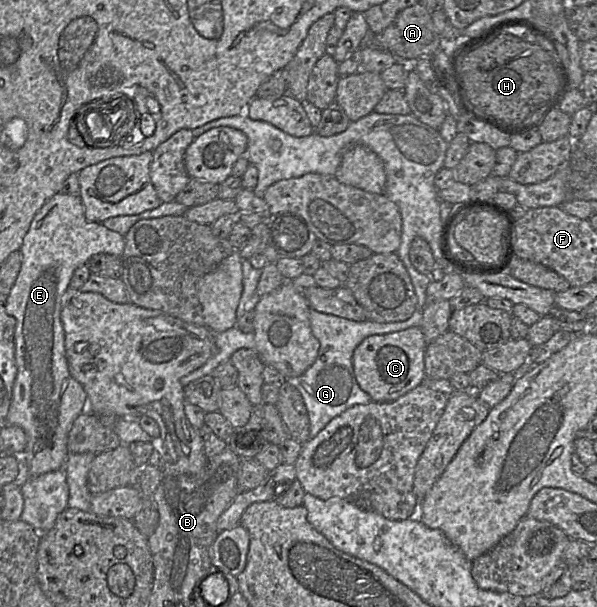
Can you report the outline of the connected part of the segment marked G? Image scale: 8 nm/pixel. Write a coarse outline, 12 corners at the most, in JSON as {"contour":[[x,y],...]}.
{"contour":[[311,309],[318,357],[288,379],[304,400],[310,439],[354,405],[372,402],[352,358],[369,336],[420,327],[357,322]]}

